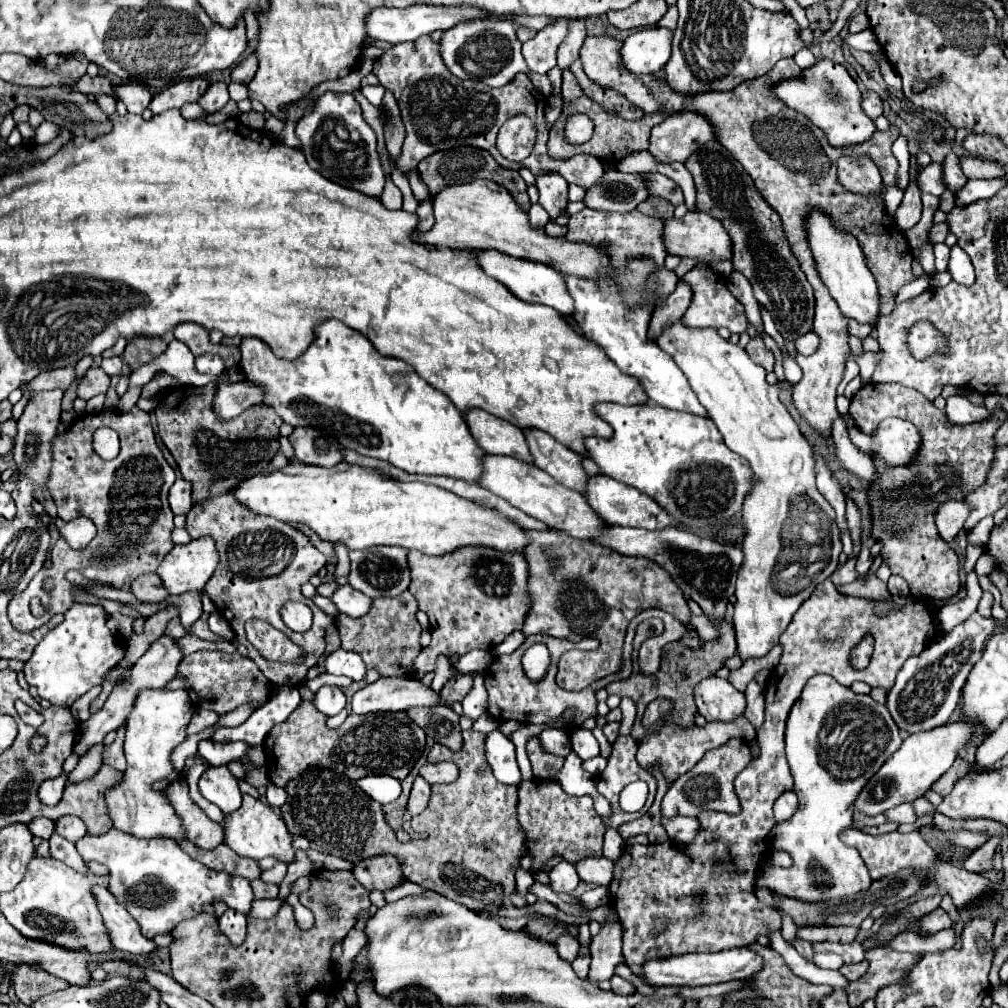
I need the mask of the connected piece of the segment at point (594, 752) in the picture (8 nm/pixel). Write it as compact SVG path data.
M577 728L577 730L571 734L571 746L573 746L573 750L575 750L583 760L589 760L600 754L598 741L589 730Z

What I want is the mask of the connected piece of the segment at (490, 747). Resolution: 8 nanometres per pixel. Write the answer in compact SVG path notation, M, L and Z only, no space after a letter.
M499 730L487 734L485 754L487 754L489 766L493 768L495 778L501 784L519 786L523 782L519 766L517 766L517 760L515 760L515 746Z

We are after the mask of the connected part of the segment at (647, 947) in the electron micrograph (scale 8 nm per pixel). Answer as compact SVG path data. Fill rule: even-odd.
M825 580L823 584L819 584L819 586L813 590L811 598L801 604L799 612L793 616L793 620L791 620L791 624L787 626L787 630L781 634L783 656L781 656L779 666L771 672L771 678L769 678L769 682L767 682L767 690L765 690L765 722L763 722L761 728L757 728L757 740L759 740L759 746L761 746L761 754L759 754L759 758L751 760L751 762L747 764L747 768L735 778L735 792L737 792L737 796L739 796L741 812L739 812L739 814L725 814L725 812L715 812L715 810L703 810L703 812L697 816L697 820L699 820L699 834L697 834L689 844L677 846L677 842L667 840L667 842L661 842L661 844L633 846L633 848L625 848L623 856L615 862L615 876L613 876L611 884L609 884L609 890L611 890L611 900L613 900L615 908L617 908L619 920L621 920L621 924L623 924L623 956L625 956L625 964L631 968L631 972L633 972L635 976L639 976L645 984L649 984L649 982L645 980L645 976L643 976L643 972L641 972L641 966L643 966L647 960L651 960L651 958L669 958L669 956L681 956L681 954L691 954L691 952L721 952L721 950L727 950L727 948L753 944L753 942L757 942L759 936L769 936L771 932L781 930L781 914L779 914L773 906L761 906L761 902L755 898L755 880L757 880L757 872L761 870L759 864L771 856L771 844L767 844L767 840L769 840L771 828L775 826L773 804L775 804L775 800L777 800L783 792L793 790L793 776L791 776L789 764L787 764L787 760L785 760L785 740L783 740L783 738L785 738L785 722L787 722L787 716L789 716L791 706L797 702L797 698L799 698L803 686L807 684L807 680L813 678L815 674L829 674L829 676L833 676L833 678L835 678L839 684L843 684L843 686L851 686L855 680L861 680L861 682L869 684L871 688L885 688L885 690L889 690L889 688L893 686L893 680L895 680L897 672L901 670L901 664L903 664L909 656L921 654L923 648L925 648L925 646L937 636L937 632L939 632L937 616L935 616L937 606L933 606L931 602L927 602L927 600L917 600L917 598L909 598L909 602L907 602L905 606L895 606L893 600L887 598L885 604L887 604L887 608L889 608L889 614L887 614L887 616L877 616L875 610L873 610L873 606L875 606L873 600L869 600L869 598L843 596L843 594L837 592L837 588L835 588L835 584L833 584L831 580ZM867 632L875 638L875 652L873 652L871 664L869 664L869 668L865 668L865 670L853 670L853 668L849 666L849 654L851 654L851 650L857 646L857 642L859 642Z

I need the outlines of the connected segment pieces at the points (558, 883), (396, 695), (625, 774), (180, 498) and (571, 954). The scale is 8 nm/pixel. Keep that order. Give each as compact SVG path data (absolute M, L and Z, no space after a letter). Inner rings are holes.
M559 862L555 868L551 868L549 876L551 876L551 888L555 892L567 892L569 894L579 884L579 874L577 874L575 866L569 862Z
M407 676L381 678L375 684L369 684L355 692L353 712L403 712L413 706L433 706L441 704L441 698L431 688L423 686L419 680Z
M619 736L617 742L613 744L613 754L607 762L607 768L603 770L603 774L599 776L599 782L597 782L597 790L611 804L611 816L603 818L603 822L605 822L605 826L615 828L615 830L621 824L645 814L653 804L655 792L657 792L657 780L637 764L635 752L637 752L637 742L631 736ZM635 780L645 780L649 784L649 798L642 810L635 813L623 812L619 808L619 792Z
M177 478L169 490L169 504L173 514L187 514L193 506L191 500L191 484L183 478Z
M561 934L561 936L557 936L557 938L553 940L553 946L557 948L557 952L559 952L559 956L561 956L563 960L573 962L581 944L579 944L575 938L571 938L571 936L567 936L567 934Z

